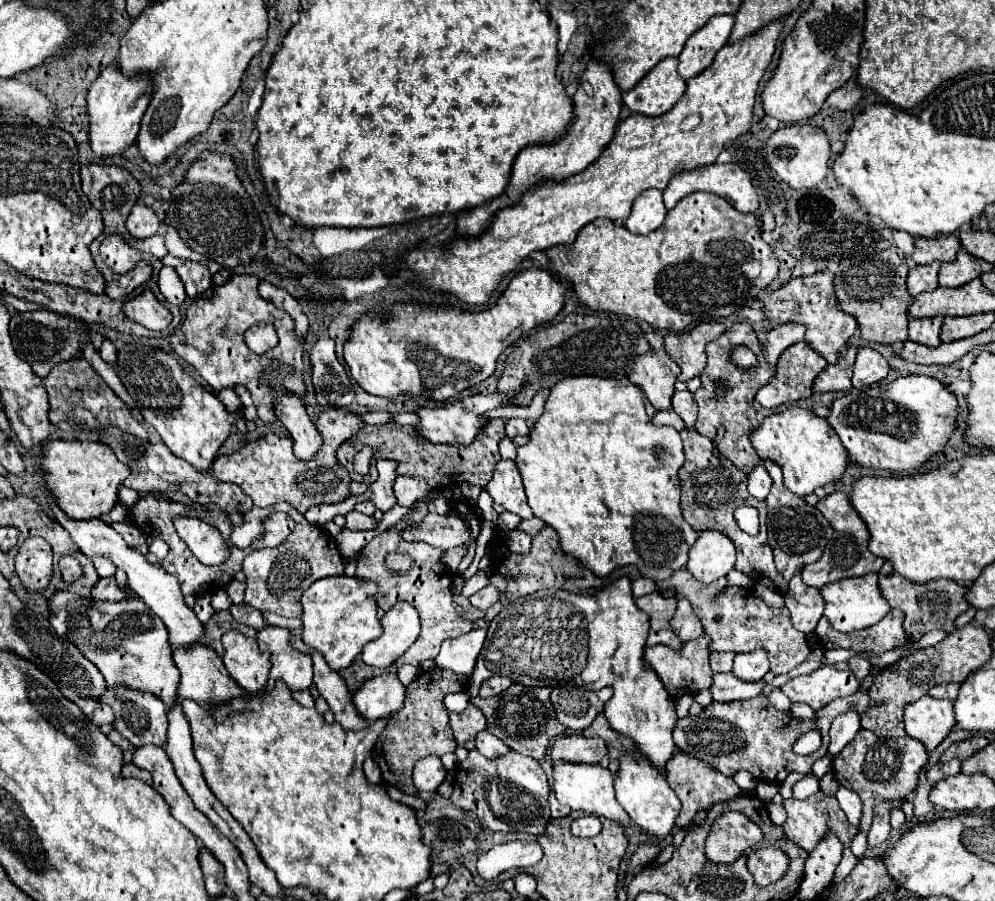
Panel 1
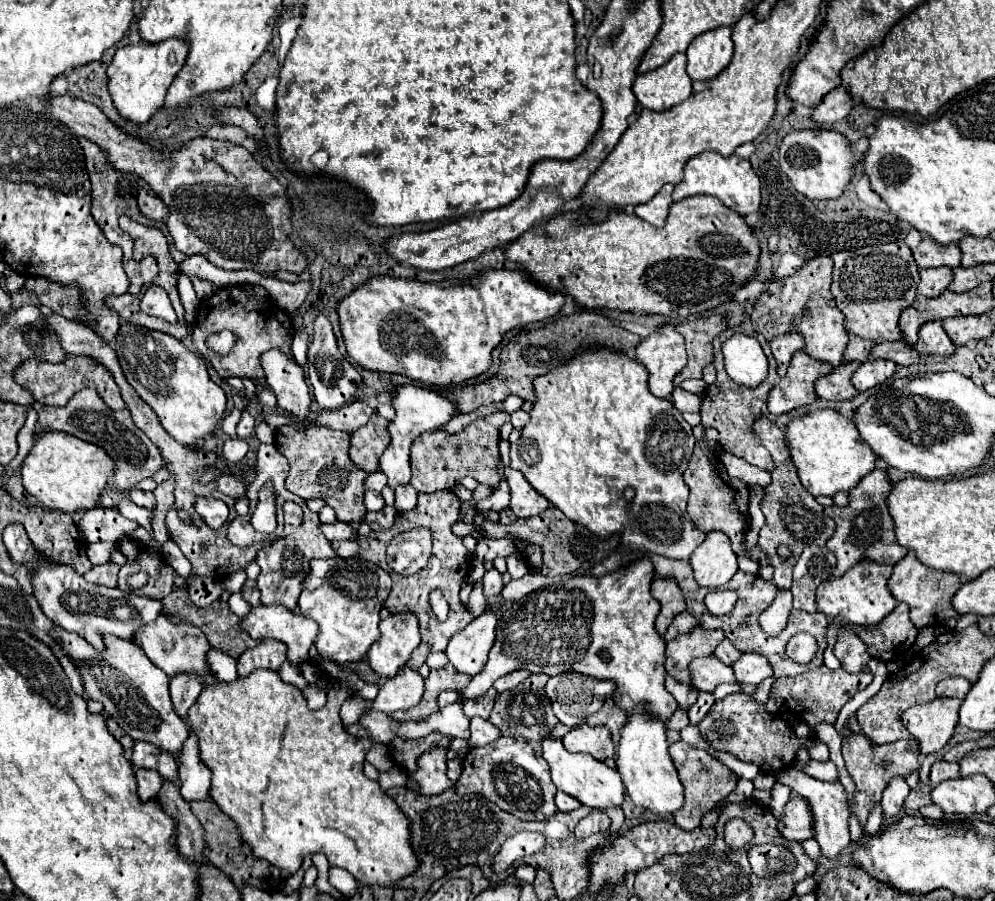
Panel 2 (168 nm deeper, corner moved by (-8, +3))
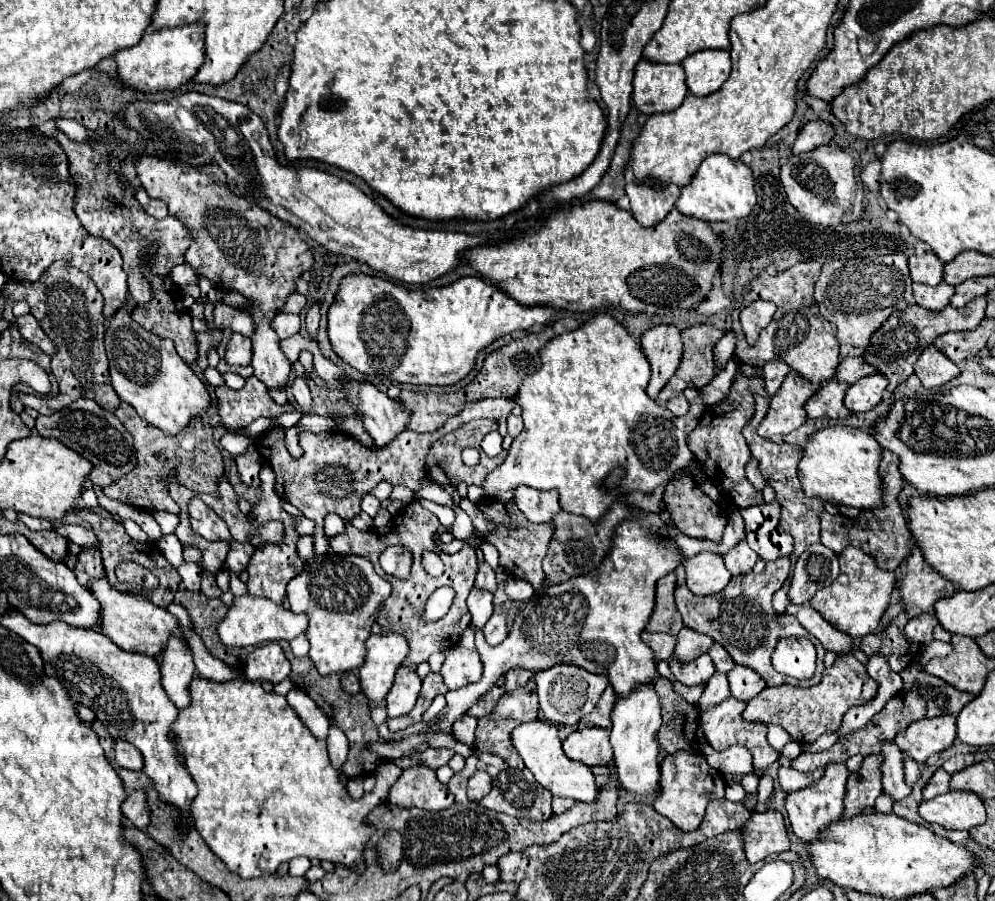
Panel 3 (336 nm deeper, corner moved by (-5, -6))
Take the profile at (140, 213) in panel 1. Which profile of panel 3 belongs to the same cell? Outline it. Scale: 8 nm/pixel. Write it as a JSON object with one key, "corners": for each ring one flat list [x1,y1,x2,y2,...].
{"corners":[[138,189,138,191,134,193,134,197,136,197,136,201,142,205,142,209,144,209,148,215,152,215,152,217,156,217,156,219,164,219,164,217,168,215,168,209,166,209,164,201,150,199,148,193,144,193,144,189]]}

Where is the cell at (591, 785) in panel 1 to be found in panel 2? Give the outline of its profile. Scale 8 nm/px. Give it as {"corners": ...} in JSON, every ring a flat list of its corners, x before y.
{"corners":[[551,736,545,738,541,742,541,748,543,748,541,756,547,760,547,764,551,768,551,778,553,778,553,784,557,786,557,790,561,790,561,792,577,798,585,806,599,808,599,810,623,804,625,786,623,786,623,780,621,780,621,776,619,776,617,770,613,770,607,764,595,760,593,756,573,754,569,750,565,750,565,746,561,744,559,738,551,738]]}

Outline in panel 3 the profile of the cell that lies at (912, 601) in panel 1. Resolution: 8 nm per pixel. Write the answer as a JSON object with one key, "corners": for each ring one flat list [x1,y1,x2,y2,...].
{"corners":[[916,547,906,559,906,571,896,585,902,595,904,611,910,619,922,613,934,613,934,603,940,597,952,597,956,593,954,583,938,575]]}

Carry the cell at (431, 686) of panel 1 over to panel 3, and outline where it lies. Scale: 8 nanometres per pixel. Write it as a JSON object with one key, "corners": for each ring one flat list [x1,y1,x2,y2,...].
{"corners":[[428,673,428,677,422,681,422,691,420,691,420,697,414,705,414,709,406,715,412,723,418,723,422,721,422,713,430,707,432,699,440,693,448,693,448,687,444,685,442,681,442,675,440,673]]}

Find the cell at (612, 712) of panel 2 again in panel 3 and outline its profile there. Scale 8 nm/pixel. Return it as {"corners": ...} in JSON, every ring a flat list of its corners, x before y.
{"corners":[[608,685,596,705,596,709,584,717,582,725,578,723,578,729,584,729,584,727,604,727,604,729,610,729,612,727,612,721,610,721,610,713,612,713,612,707,616,703,616,693,614,689]]}

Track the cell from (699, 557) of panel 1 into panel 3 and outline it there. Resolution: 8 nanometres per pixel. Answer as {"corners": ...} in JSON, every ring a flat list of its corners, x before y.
{"corners":[[698,553,684,563,686,585,696,595,720,593,728,581,730,571,724,567,724,557,718,553]]}

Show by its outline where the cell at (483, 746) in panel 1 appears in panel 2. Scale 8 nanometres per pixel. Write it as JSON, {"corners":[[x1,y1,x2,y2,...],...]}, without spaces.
{"corners":[[471,718,471,728,469,730,471,730,471,738,469,738,471,748,485,746,491,740,497,740,501,736,499,728,495,728,489,720,483,720,483,718]]}

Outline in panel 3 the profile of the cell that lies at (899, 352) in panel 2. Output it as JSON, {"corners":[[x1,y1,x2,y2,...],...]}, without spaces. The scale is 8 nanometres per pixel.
{"corners":[[862,355,860,357,846,357,846,359,842,359,842,363,838,365,838,371,836,371,838,381,844,381,844,383,850,383,850,385,856,383,858,379,862,379,862,377,874,375,874,373,878,373,878,369,868,365]]}

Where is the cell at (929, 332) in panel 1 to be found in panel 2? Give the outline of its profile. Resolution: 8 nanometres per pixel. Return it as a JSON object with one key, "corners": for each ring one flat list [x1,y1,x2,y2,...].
{"corners":[[937,320,937,322,923,324,923,328,919,330,919,340,915,344,915,350,919,354,949,358,951,354,955,354,955,344,949,340,949,336,945,334,941,322]]}

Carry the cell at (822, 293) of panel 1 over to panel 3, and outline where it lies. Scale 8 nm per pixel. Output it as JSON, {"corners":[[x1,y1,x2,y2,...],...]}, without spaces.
{"corners":[[806,261,798,263,774,277,766,279,754,279,746,285,744,289,744,301,742,307,764,299,764,301,774,301,776,303,776,313,772,323,762,329,760,339,754,347,750,347,744,339,744,331,740,327,740,321,734,313,732,323,734,323,734,335,736,335,736,355,750,365,764,365,770,359,784,359,792,371,800,373,804,379,814,381,814,383,826,383,834,377,836,367,838,367,838,353,840,353,840,343,836,339,836,325,832,325,828,319,820,315,820,307,814,299,814,283,820,277,820,263,818,261]]}

